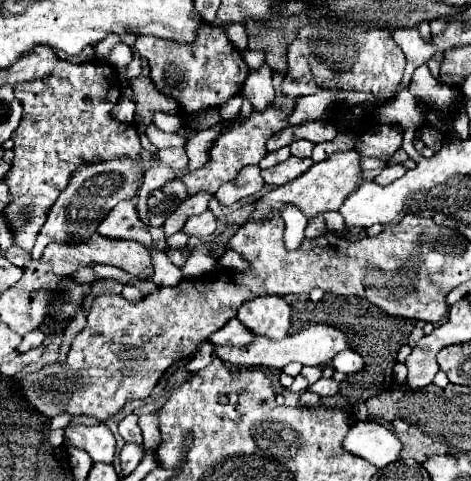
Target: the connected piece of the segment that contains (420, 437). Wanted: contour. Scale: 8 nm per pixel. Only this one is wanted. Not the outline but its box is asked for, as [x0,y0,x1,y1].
[399,423,445,463]

